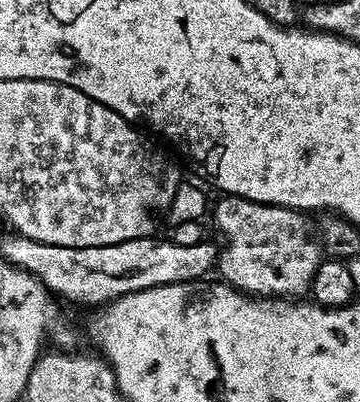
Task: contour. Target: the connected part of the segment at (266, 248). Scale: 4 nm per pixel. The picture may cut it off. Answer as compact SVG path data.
M225 195L220 199L222 201L219 202L217 206L214 204L211 209L211 217L213 213L213 221L217 224L217 229L221 232L222 239L225 240L225 246L220 246L215 262L216 272L221 272L220 280L224 282L224 284L231 285L233 288L241 290L241 292L246 295L256 295L261 299L297 299L302 295L308 294L313 284L315 271L321 266L323 260L322 242L315 236L314 230L313 233L309 230L309 221L305 218L308 216L306 216L304 212L296 209L285 209L282 205L260 205L258 201L249 201L245 197L230 197Z

